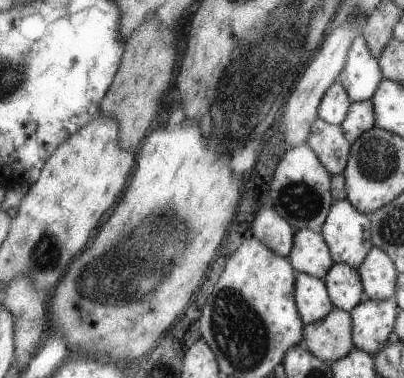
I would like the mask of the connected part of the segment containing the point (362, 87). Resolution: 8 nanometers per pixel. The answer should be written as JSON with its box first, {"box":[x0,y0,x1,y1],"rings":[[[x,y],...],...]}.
{"box":[336,33,384,102],"rings":[[[362,33],[352,41],[346,65],[336,80],[346,89],[352,102],[370,100],[384,78],[380,61],[372,54],[368,40]]]}

